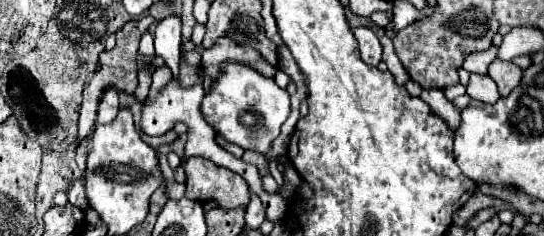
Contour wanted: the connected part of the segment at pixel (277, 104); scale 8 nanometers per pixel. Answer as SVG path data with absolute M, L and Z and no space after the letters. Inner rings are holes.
M227 62L223 64L223 74L209 88L201 104L203 116L213 128L229 142L267 154L281 132L283 122L291 114L291 96L287 90L279 88L273 78L263 78L249 66Z

